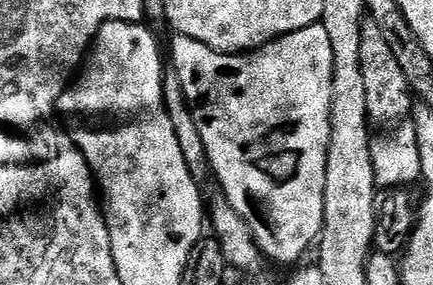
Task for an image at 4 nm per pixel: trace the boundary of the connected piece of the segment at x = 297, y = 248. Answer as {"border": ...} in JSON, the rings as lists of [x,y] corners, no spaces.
{"border":[[[321,23],[312,27],[300,27],[300,31],[292,31],[275,41],[269,41],[249,53],[221,53],[212,51],[212,47],[204,47],[191,37],[175,36],[174,42],[168,45],[168,53],[174,56],[172,68],[180,75],[180,87],[184,87],[186,102],[190,104],[192,115],[196,119],[196,131],[200,131],[200,139],[204,139],[206,154],[210,160],[213,176],[222,184],[221,196],[246,221],[250,234],[262,252],[263,258],[279,261],[282,265],[290,265],[298,261],[321,238],[322,220],[324,219],[324,179],[326,178],[326,160],[328,159],[328,143],[330,142],[330,108],[332,107],[332,43],[328,39],[328,31],[324,31]]]}

